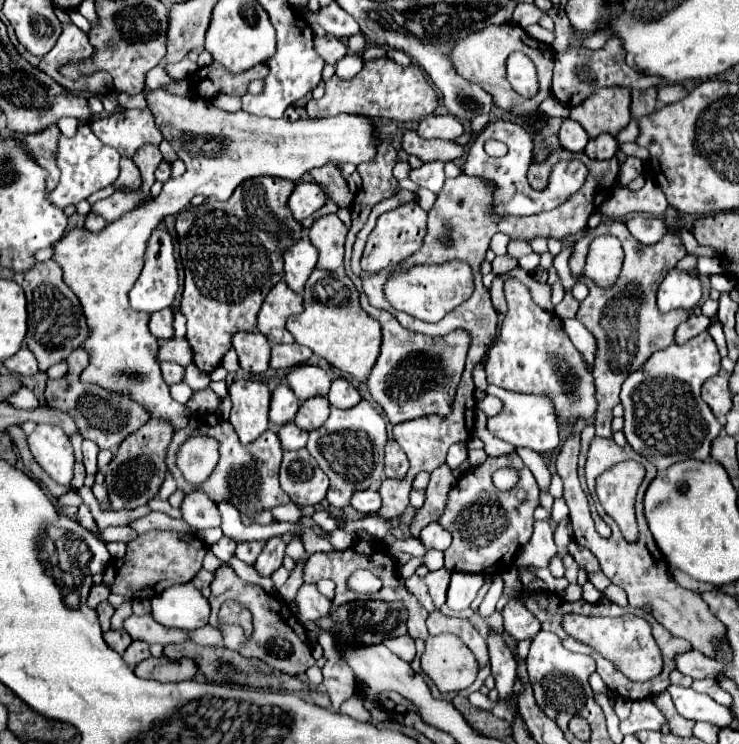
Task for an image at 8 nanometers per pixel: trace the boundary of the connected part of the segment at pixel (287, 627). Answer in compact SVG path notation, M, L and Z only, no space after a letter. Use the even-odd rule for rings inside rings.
M220 567L216 571L216 579L212 581L210 589L212 589L212 595L208 597L208 601L210 601L210 607L212 607L212 613L210 613L210 625L212 627L220 627L218 609L228 599L238 601L242 607L248 607L250 613L254 615L254 633L252 633L252 637L236 647L242 657L260 659L260 661L268 663L270 667L274 667L278 671L284 671L288 675L300 675L316 663L316 659L312 657L310 645L308 645L306 629L298 623L298 619L292 615L292 611L280 599L266 593L258 585L242 581L230 567ZM246 647L248 647L248 651L246 651Z

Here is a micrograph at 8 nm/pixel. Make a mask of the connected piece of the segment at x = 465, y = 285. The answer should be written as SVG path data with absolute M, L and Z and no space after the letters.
M448 261L444 265L414 265L392 271L384 285L384 295L394 309L410 313L416 319L436 323L472 295L472 271L470 265L462 261Z

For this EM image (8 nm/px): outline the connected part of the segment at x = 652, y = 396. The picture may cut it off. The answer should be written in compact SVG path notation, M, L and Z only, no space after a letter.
M700 333L688 345L672 343L664 351L656 351L648 363L628 375L622 385L624 435L632 449L648 457L658 471L686 459L706 461L710 445L722 425L700 397L702 383L720 371L720 353L710 333Z

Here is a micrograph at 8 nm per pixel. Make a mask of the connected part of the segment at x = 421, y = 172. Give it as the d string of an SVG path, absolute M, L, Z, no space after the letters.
M434 161L422 163L418 169L410 169L408 177L410 177L414 183L418 183L420 187L430 189L430 191L434 191L434 193L438 193L438 191L442 189L442 185L444 185L446 180L444 165L440 162L434 163Z

